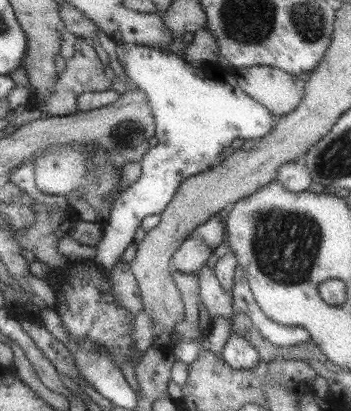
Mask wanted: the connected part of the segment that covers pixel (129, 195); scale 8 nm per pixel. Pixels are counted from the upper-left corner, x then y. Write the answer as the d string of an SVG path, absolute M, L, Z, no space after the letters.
M111 41L115 44L115 53L124 73L133 86L137 86L145 94L153 114L155 122L154 137L157 138L158 144L145 151L140 160L141 174L139 178L119 194L109 211L108 223L102 228L103 235L96 244L97 251L91 259L93 263L105 270L113 267L125 248L133 242L133 234L135 229L139 228L143 217L149 216L149 214L160 214L164 206L167 206L167 203L175 195L180 182L218 165L220 161L217 156L235 138L243 138L243 140L260 139L273 129L276 122L276 117L267 108L261 106L259 102L255 102L251 96L247 96L236 83L229 86L227 82L221 82L221 80L211 80L211 78L197 76L193 72L191 64L174 53L153 50L152 47L134 43L125 44L124 46L123 43L118 41Z

